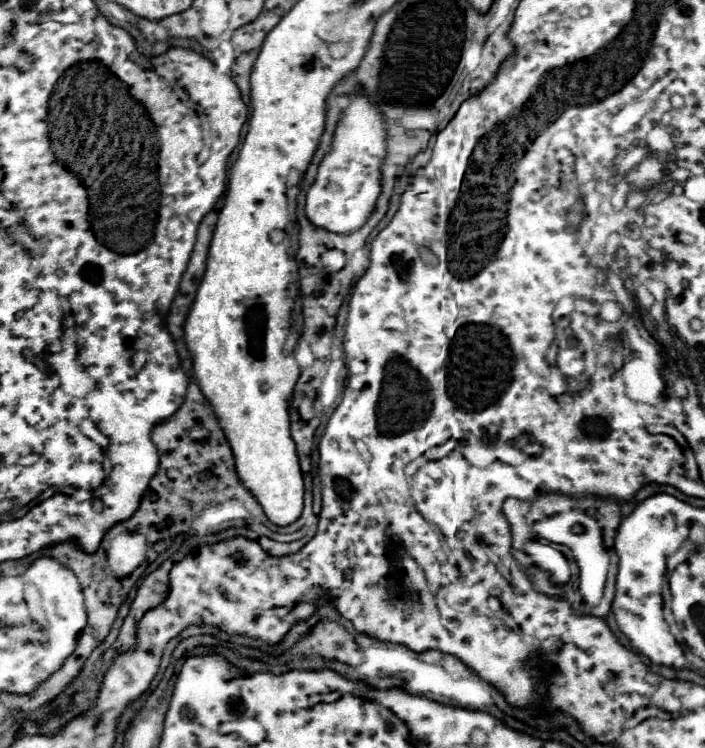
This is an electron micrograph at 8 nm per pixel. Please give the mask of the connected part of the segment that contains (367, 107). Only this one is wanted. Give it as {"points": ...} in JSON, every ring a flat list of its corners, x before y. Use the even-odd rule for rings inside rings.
{"points":[[364,90,352,94,350,106,338,118,332,148,320,162,318,176,306,194,305,213,314,226,334,234,352,234,364,226,382,194,386,134,384,114,376,110,372,98]]}

